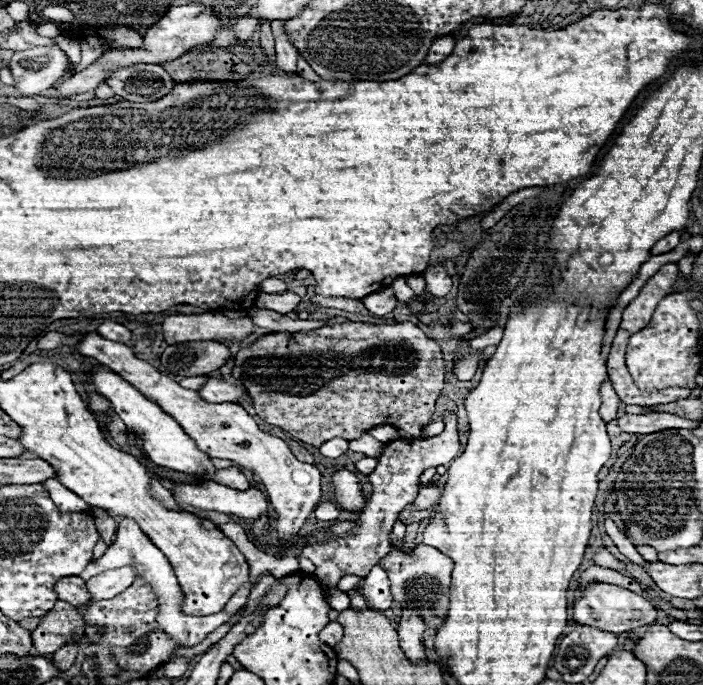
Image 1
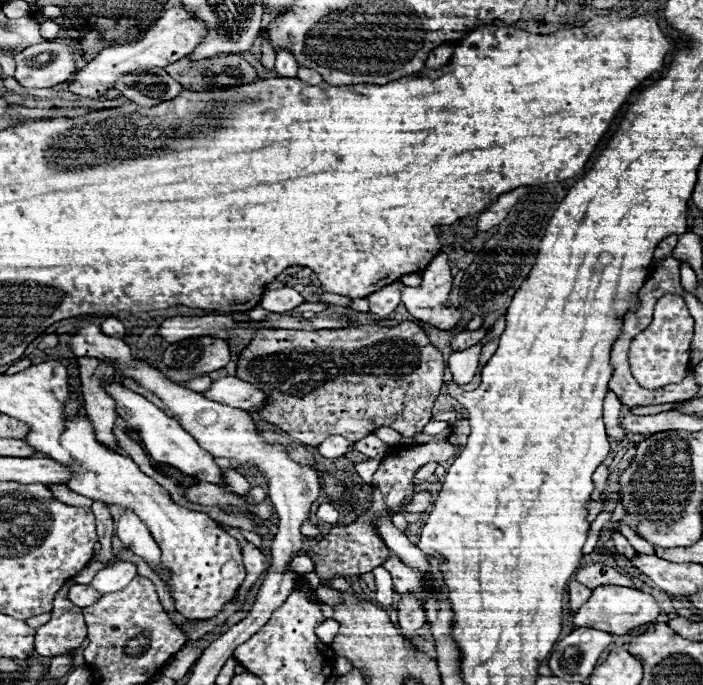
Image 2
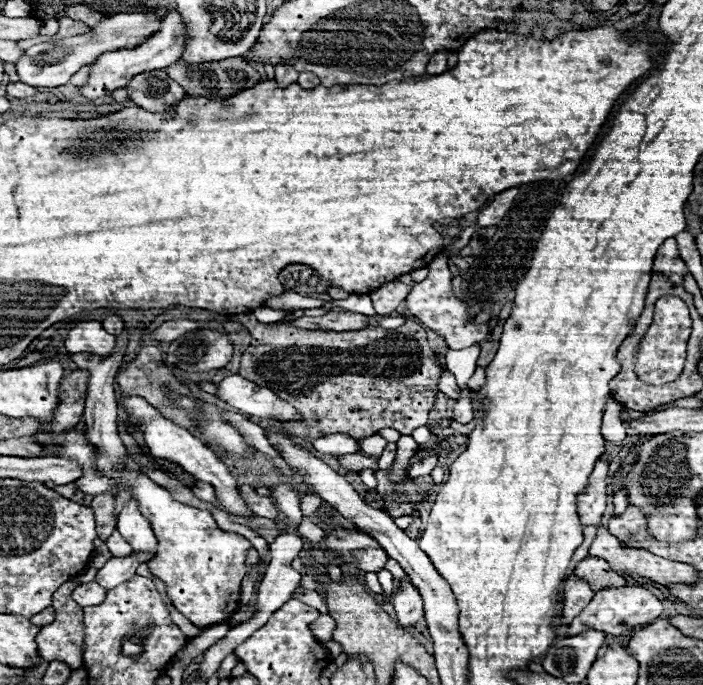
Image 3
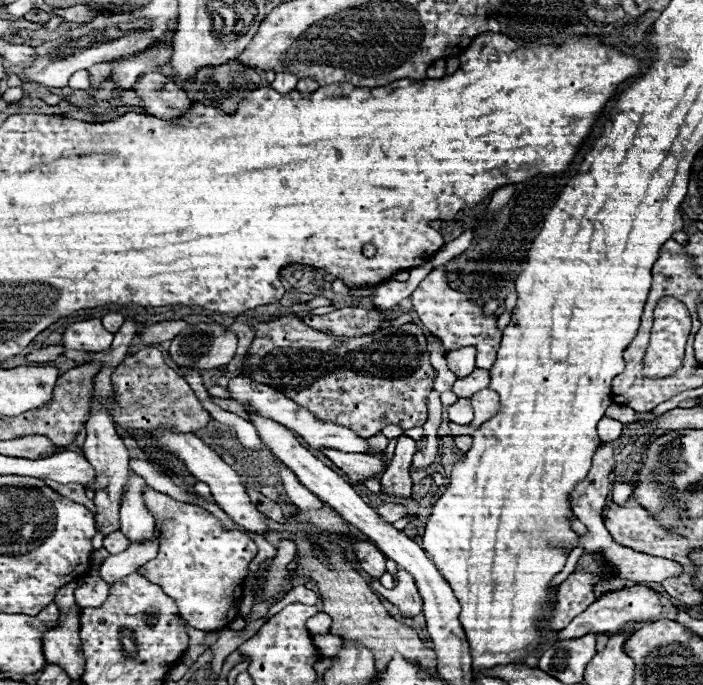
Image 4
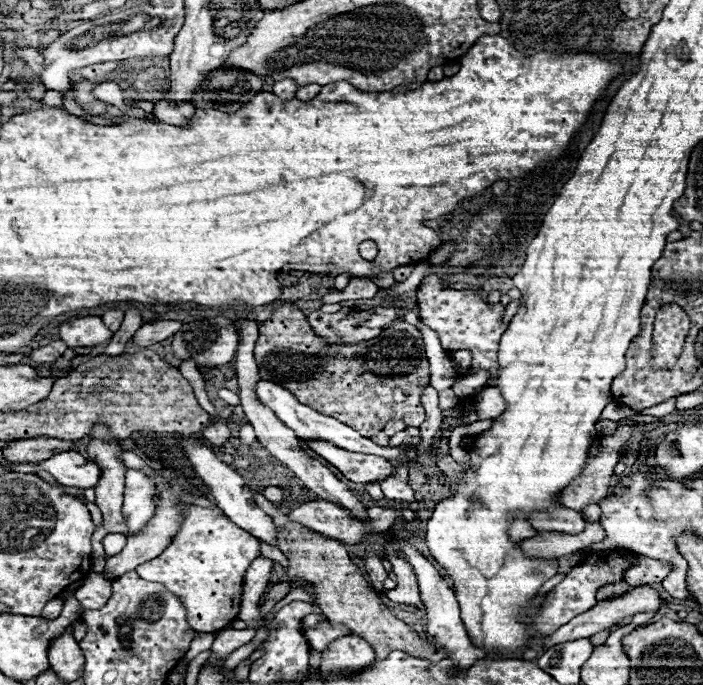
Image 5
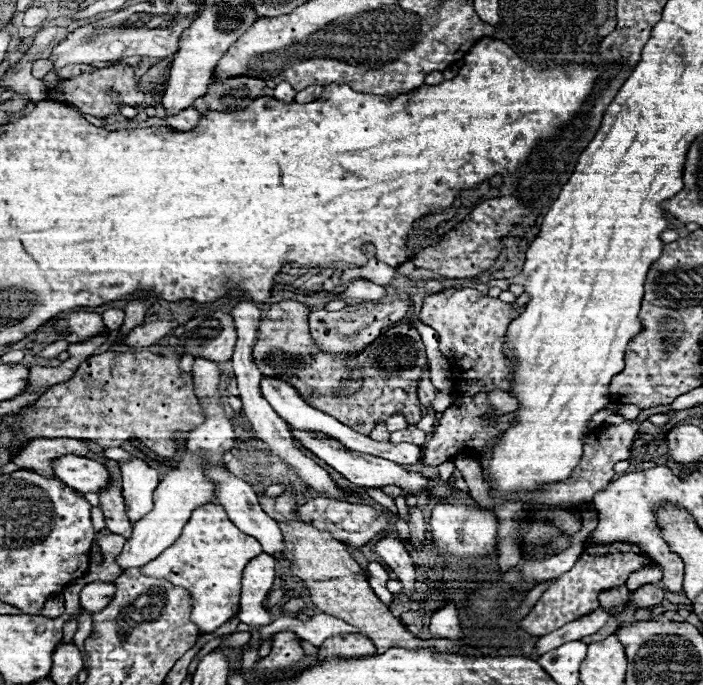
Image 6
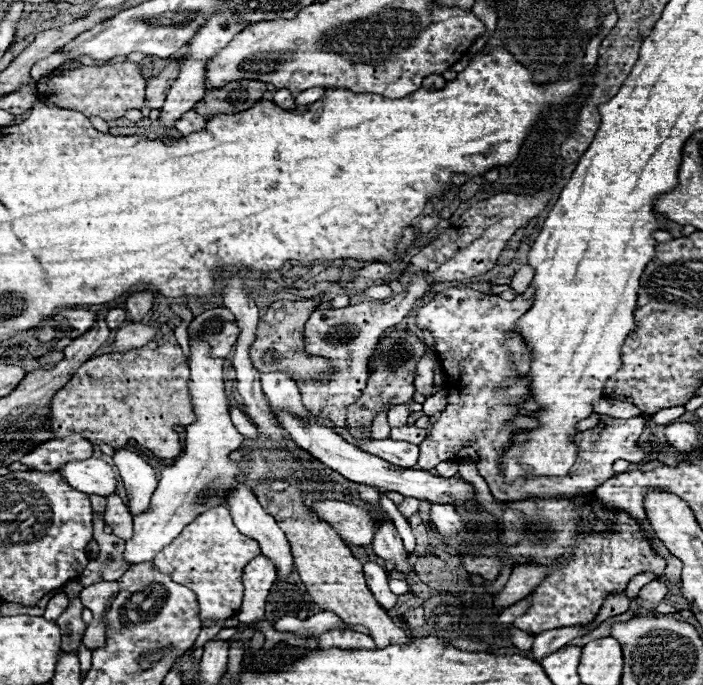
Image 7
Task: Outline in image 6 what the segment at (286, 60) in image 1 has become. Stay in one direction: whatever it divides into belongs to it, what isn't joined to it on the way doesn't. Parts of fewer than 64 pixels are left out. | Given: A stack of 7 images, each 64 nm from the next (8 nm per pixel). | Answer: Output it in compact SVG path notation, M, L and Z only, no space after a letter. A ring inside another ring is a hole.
M280 82L274 88L274 98L282 100L282 102L292 102L294 100L294 94L296 94L296 90L288 82Z

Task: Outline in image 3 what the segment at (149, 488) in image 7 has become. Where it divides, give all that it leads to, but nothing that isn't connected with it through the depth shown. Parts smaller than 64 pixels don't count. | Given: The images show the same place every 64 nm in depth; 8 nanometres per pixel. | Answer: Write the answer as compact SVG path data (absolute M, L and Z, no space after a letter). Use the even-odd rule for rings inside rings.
M128 500L122 512L118 514L116 530L122 534L122 538L136 550L136 552L150 552L156 554L156 538L152 532L150 522L140 514L136 500Z

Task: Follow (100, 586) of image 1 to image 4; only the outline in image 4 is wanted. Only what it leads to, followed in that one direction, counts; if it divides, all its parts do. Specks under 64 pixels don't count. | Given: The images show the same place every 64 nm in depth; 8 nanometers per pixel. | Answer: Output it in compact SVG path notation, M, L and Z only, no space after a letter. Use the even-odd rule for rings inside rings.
M156 536L154 542L130 544L126 552L108 556L104 560L104 564L100 566L100 570L98 570L100 578L104 582L108 582L108 584L116 584L120 578L124 578L128 574L134 574L142 564L146 564L152 558L156 558L156 554L158 554L158 542L160 542L160 538Z

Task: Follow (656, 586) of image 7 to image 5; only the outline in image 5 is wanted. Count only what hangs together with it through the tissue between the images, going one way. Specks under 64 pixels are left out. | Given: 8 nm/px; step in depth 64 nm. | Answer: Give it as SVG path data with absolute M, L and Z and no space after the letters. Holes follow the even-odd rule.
M636 586L632 588L630 592L624 592L622 596L616 596L616 598L608 598L608 600L600 600L596 602L596 606L592 606L592 610L572 618L568 624L564 624L560 630L556 630L552 636L546 638L544 642L544 648L552 648L560 642L568 642L568 640L580 640L580 638L590 638L592 634L596 632L602 632L602 630L614 630L618 628L618 622L628 618L628 616L634 616L634 614L640 614L640 612L658 612L660 608L660 594L650 588L650 586Z

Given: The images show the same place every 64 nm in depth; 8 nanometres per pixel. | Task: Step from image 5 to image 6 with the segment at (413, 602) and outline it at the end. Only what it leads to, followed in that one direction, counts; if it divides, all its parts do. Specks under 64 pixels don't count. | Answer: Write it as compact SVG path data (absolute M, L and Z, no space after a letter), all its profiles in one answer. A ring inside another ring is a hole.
M386 536L376 544L376 552L402 582L402 590L394 594L394 600L414 598L414 594L416 594L416 568L414 568L414 562L412 562L406 546L398 538Z

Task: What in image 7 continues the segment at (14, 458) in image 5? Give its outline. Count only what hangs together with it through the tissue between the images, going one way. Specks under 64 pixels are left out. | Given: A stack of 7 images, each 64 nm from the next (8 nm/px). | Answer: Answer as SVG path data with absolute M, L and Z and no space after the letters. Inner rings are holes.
M68 436L60 440L48 440L36 446L20 462L32 470L52 472L58 470L64 462L84 460L92 456L92 444L82 436Z

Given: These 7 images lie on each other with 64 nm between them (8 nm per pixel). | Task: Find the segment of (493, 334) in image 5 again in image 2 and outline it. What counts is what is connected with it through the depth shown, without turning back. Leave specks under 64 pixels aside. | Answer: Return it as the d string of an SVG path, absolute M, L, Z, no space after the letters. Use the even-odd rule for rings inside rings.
M444 254L436 256L428 268L424 268L422 286L400 288L400 298L408 312L422 322L428 322L440 330L456 328L460 320L460 312L456 306L448 304L452 274L448 266L448 258ZM474 330L474 332L458 332L454 338L452 338L452 348L454 350L466 350L470 346L474 346L476 342L480 342L484 338L486 330Z

